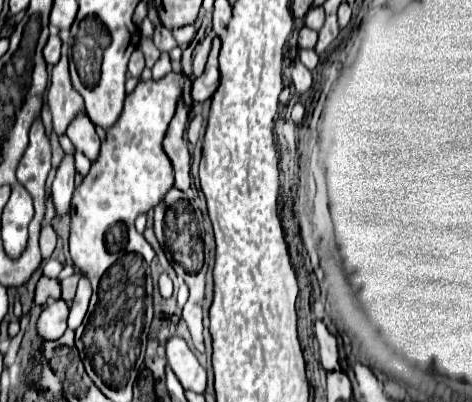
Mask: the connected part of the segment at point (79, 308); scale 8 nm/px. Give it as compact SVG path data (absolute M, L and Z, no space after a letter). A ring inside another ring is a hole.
M81 278L79 280L79 288L77 288L77 294L73 298L73 304L69 308L69 318L67 318L67 326L69 328L77 328L83 318L85 318L85 312L87 312L87 304L89 304L89 298L91 298L91 288L89 288L89 280Z

